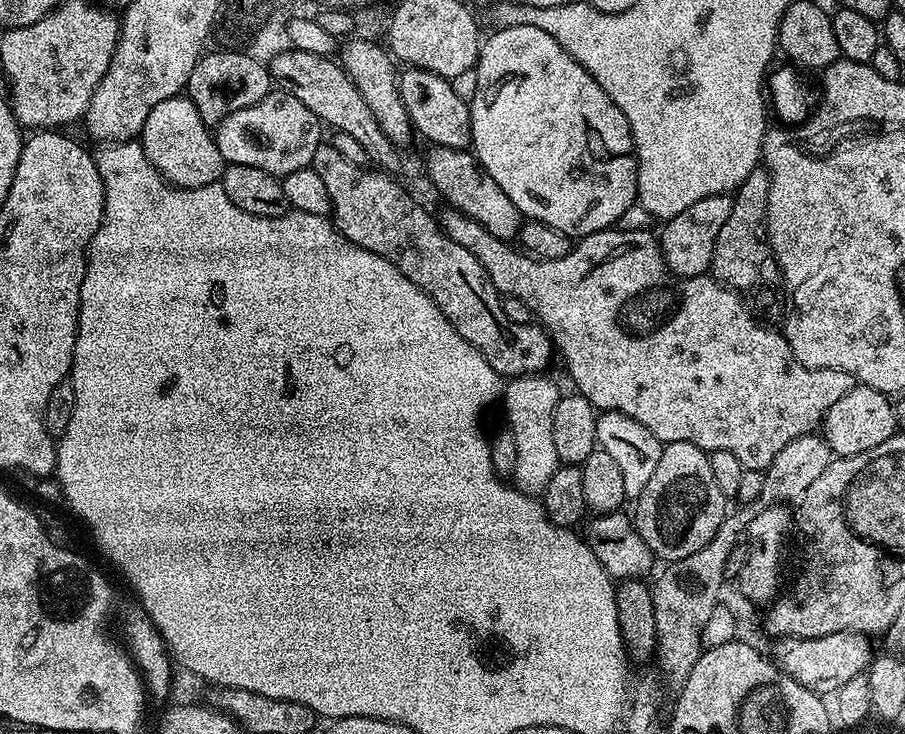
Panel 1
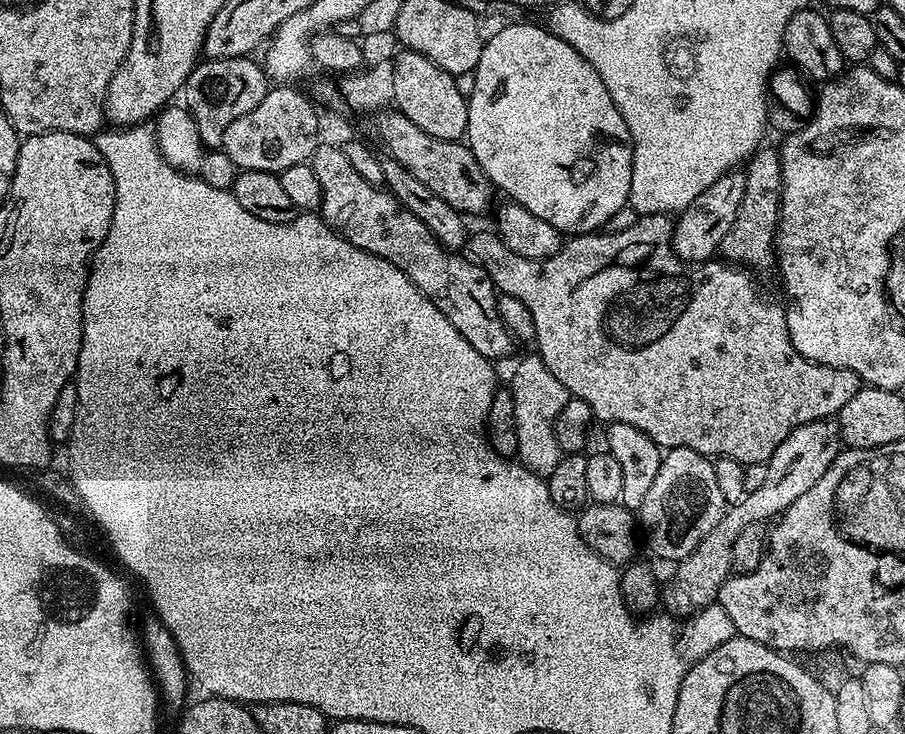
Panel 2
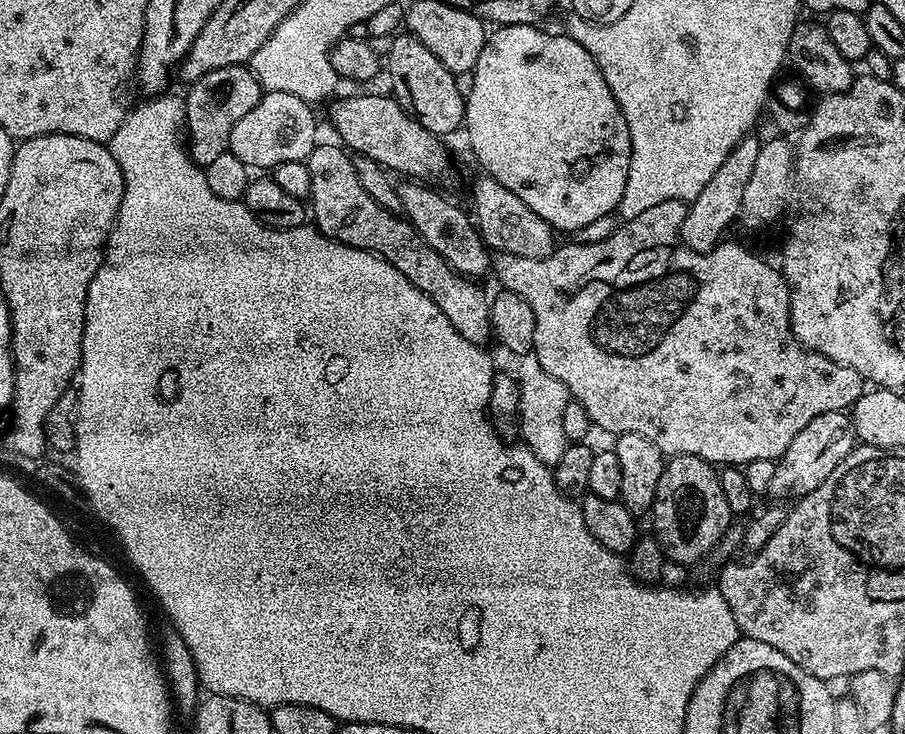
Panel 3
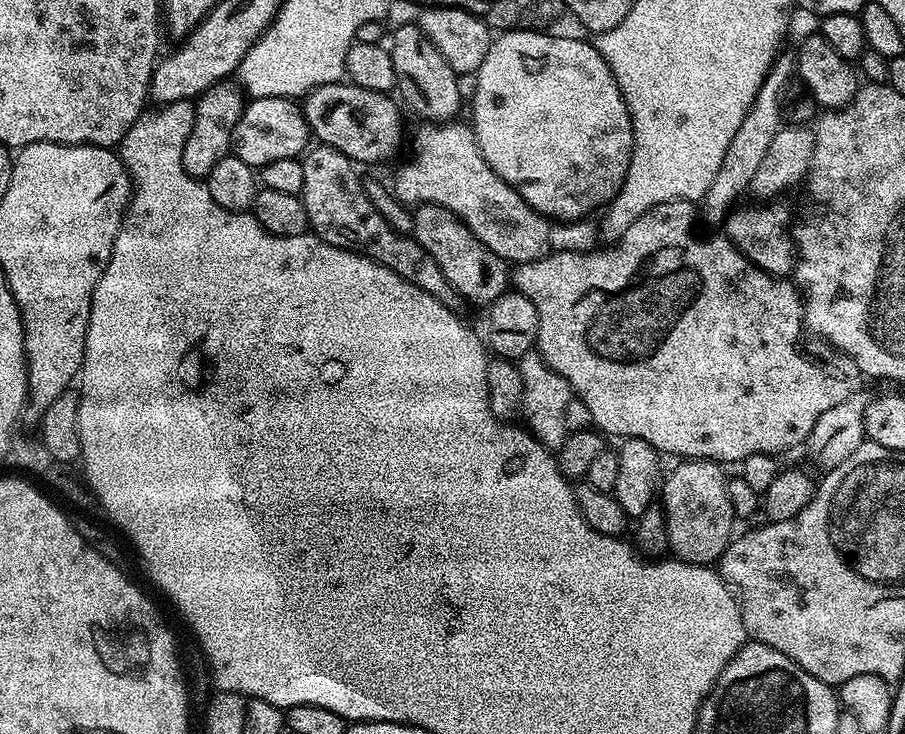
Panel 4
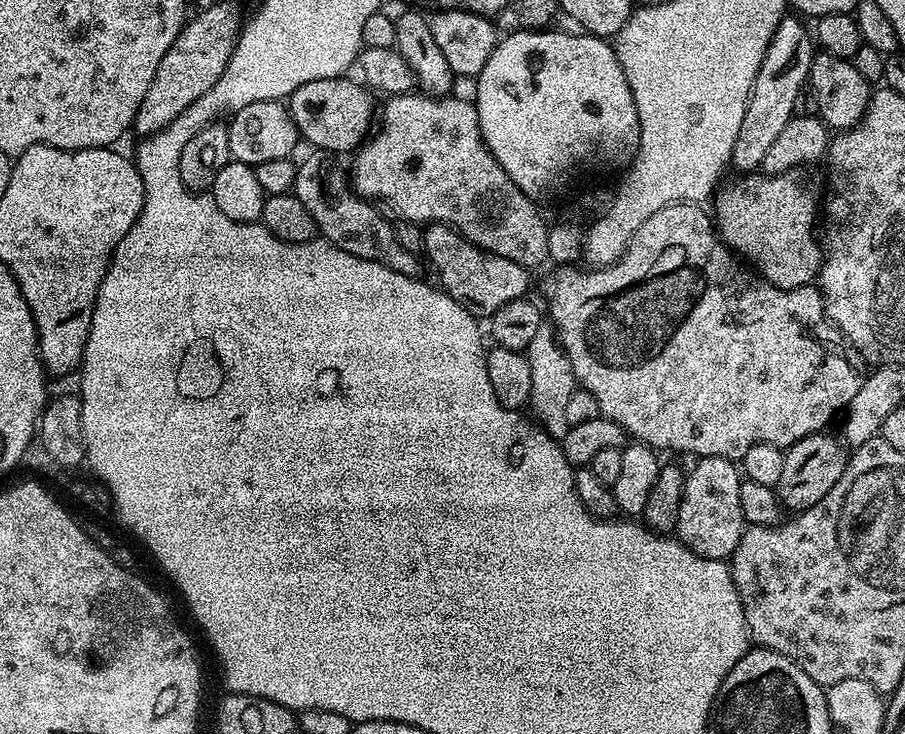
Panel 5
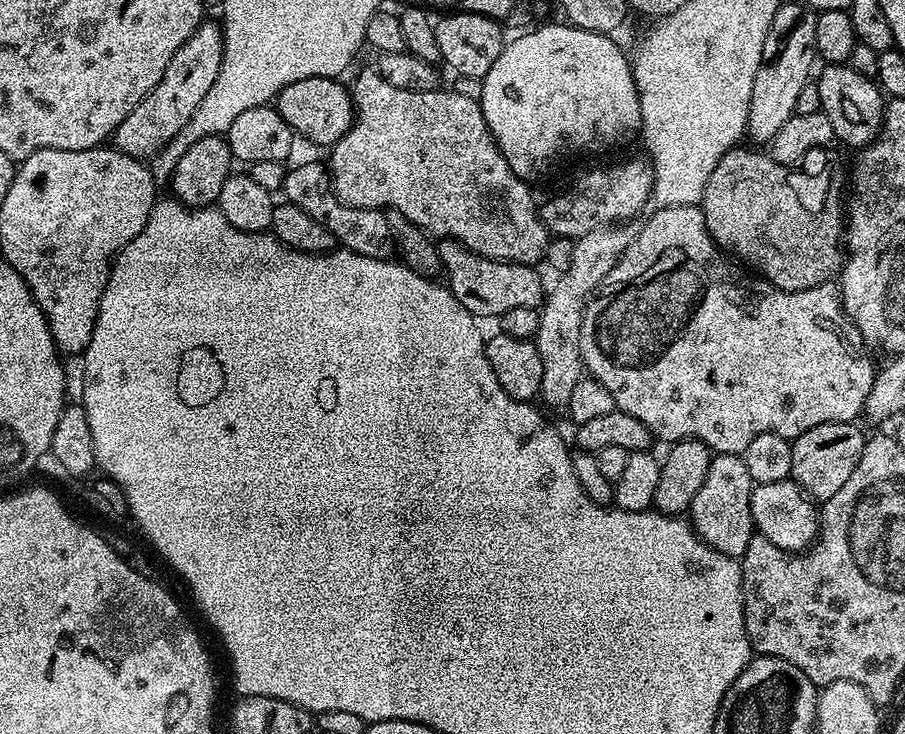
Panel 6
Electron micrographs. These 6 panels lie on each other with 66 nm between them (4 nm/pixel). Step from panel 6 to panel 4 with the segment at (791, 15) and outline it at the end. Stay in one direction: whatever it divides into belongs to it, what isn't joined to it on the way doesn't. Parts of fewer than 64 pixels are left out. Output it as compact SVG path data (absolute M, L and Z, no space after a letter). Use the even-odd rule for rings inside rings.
M777 55L770 66L754 102L746 110L746 118L742 118L742 126L738 126L738 131L734 133L734 138L730 141L725 156L722 157L722 166L718 166L718 174L714 174L714 182L710 182L710 190L706 190L702 201L703 223L705 220L708 224L720 226L728 219L728 213L739 201L736 199L751 189L754 173L766 155L766 149L770 147L774 134L778 134L778 130L782 127L782 105L786 99L784 91L787 90L792 76L794 80L797 75L795 55L784 55Z

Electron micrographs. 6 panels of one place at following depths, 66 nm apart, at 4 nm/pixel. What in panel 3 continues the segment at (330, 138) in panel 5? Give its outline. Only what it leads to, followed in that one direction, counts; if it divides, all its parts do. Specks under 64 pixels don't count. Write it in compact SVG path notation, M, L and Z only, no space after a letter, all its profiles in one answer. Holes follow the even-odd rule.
M352 96L349 100L337 99L335 101L337 104L332 108L332 124L336 127L337 134L340 135L339 143L357 156L374 158L374 162L388 169L389 173L401 172L404 175L401 177L411 178L416 182L442 179L452 168L452 156L448 153L447 146L444 145L447 143L430 130L426 130L426 126L422 126L409 112L405 112L404 107L394 98L387 99L379 100L376 96Z

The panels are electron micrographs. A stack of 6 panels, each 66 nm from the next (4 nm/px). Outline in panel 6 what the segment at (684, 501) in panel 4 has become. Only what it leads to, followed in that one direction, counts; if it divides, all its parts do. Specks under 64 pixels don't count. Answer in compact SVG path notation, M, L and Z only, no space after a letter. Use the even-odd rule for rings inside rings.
M730 452L713 455L710 470L706 470L706 482L702 482L698 494L694 494L690 509L690 523L700 539L727 556L744 556L746 546L750 546L754 535L750 514L750 494L753 487L750 470L746 470L743 455Z

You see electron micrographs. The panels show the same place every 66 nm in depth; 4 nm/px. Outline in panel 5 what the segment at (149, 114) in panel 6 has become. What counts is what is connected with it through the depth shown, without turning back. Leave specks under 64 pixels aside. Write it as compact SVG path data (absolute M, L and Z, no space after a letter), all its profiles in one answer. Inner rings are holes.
M212 4L185 23L170 50L162 54L158 74L154 74L154 82L150 82L150 90L146 90L146 98L138 106L134 125L137 137L152 136L170 126L170 122L190 106L190 102L198 102L198 98L202 98L202 94L222 78L222 70L226 70L226 62L230 62L241 27L242 15L232 4Z

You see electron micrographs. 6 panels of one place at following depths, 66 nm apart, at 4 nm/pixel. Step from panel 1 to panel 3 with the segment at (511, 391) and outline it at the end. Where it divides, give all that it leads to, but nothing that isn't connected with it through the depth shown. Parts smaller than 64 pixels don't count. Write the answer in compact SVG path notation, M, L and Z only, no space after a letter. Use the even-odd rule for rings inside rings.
M535 354L519 357L517 364L520 365L514 369L514 375L520 395L519 439L535 459L543 464L555 466L558 458L562 458L563 452L568 449L570 443L566 438L566 430L562 427L562 414L570 403L568 391L566 386L562 386L562 382L558 382L558 378L542 370Z

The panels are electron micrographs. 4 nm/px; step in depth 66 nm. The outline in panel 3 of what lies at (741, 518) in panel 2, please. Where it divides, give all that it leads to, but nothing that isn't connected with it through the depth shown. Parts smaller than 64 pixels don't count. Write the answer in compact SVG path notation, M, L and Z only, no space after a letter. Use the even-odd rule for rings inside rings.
M847 411L818 414L814 422L802 426L802 430L794 434L794 442L790 442L790 446L786 446L780 455L767 495L776 496L772 498L799 498L818 490L818 486L830 478L834 466L838 466L838 462L842 462L842 458L846 458L846 454L850 454L857 444L856 431Z

